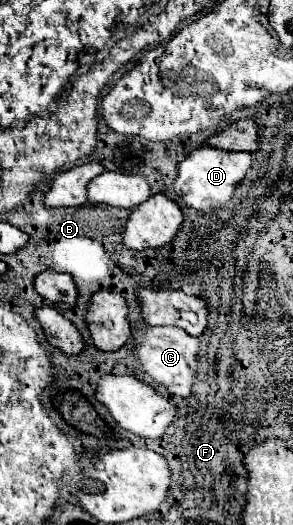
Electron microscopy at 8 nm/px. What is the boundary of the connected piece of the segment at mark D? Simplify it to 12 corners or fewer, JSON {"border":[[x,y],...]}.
{"border":[[193,150],[175,192],[183,200],[231,200],[255,156]]}

